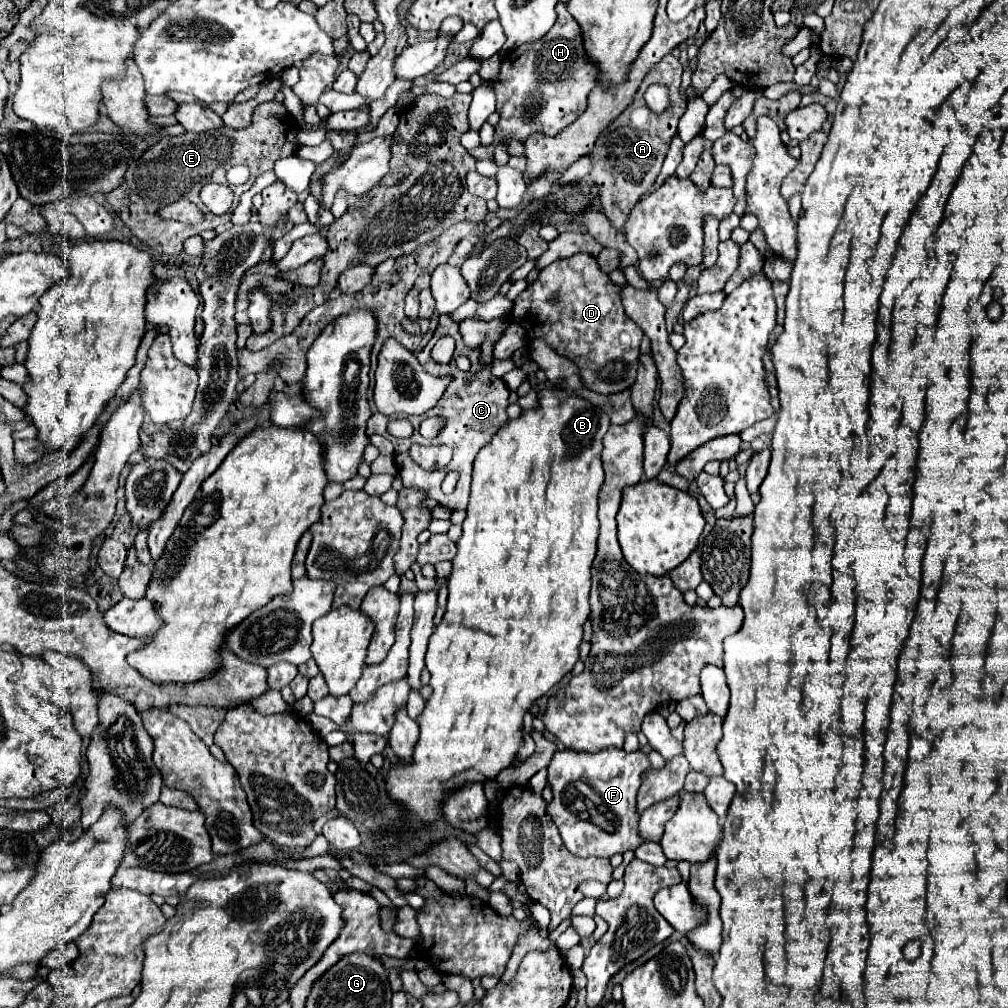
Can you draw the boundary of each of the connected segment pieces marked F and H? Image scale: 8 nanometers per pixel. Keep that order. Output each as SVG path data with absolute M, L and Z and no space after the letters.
M603 749L599 753L577 753L577 751L557 751L547 767L547 781L553 789L553 801L547 811L553 823L559 827L559 835L565 847L577 857L613 857L615 853L635 851L643 839L637 833L639 815L635 813L635 795L641 785L641 773L649 767L647 755L641 751L625 753L623 749Z
M557 3L557 21L549 29L549 33L543 39L539 39L539 43L517 47L509 53L509 61L505 57L501 63L501 73L493 83L497 95L497 111L501 113L501 121L497 123L495 133L499 137L513 137L519 141L525 141L535 131L543 131L547 135L559 133L567 123L575 121L585 111L587 95L597 85L597 73L599 67L583 51L583 33L579 23L575 23L565 3Z

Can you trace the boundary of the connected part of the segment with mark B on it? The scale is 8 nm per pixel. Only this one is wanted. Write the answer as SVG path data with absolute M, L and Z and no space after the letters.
M541 389L537 397L539 407L537 409L523 409L521 417L509 419L499 433L493 435L491 443L483 447L473 463L473 483L471 483L471 497L467 507L467 519L463 523L463 535L457 543L457 555L453 559L453 571L449 575L449 601L447 611L443 615L443 621L435 627L435 633L429 639L429 649L425 655L425 665L431 673L431 689L433 695L425 703L423 713L419 715L419 727L421 735L415 745L413 753L413 765L411 763L399 763L395 769L387 775L387 791L389 795L403 803L411 811L411 823L415 827L423 827L427 823L433 823L441 817L441 803L443 793L453 787L461 787L469 781L483 783L485 779L495 779L495 775L511 765L513 757L517 755L517 749L521 745L521 725L523 715L531 707L535 699L545 695L553 685L561 681L565 673L573 669L573 665L579 659L579 643L583 637L583 623L589 617L589 587L591 587L591 563L595 559L597 551L597 539L599 539L599 519L597 519L597 501L599 491L603 485L603 469L601 469L601 439L605 437L611 419L607 419L607 413L603 413L593 403L585 401L577 393L569 393L565 389Z

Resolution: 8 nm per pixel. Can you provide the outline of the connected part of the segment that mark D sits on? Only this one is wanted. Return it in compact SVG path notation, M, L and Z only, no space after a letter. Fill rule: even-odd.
M577 253L541 269L537 281L515 299L511 321L525 327L529 339L541 337L559 355L573 359L581 367L585 387L591 391L619 393L637 379L643 331L627 317L619 299L619 285L611 283L589 253ZM553 295L557 295L557 303L549 305L547 301Z

